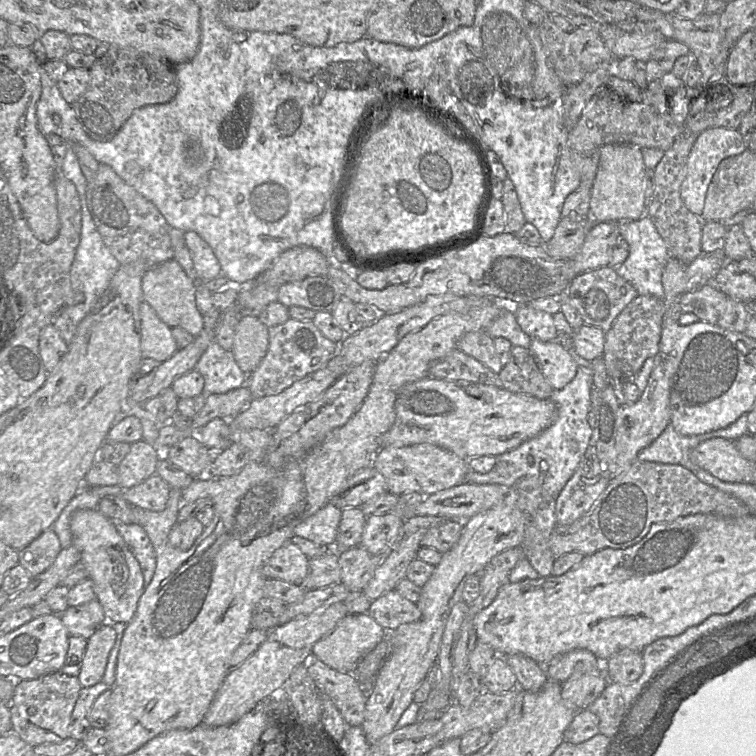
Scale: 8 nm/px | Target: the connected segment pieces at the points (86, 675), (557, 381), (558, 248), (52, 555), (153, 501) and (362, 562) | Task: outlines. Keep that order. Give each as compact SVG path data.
M110 622L101 625L87 640L77 676L82 687L91 687L102 681L108 657L116 641L116 631Z
M532 339L529 347L540 370L554 390L563 389L577 374L578 365L568 345Z
M561 218L551 240L544 243L544 250L555 259L573 258L581 249L593 223L596 222L592 218L582 220Z
M48 529L29 545L18 550L18 561L32 577L35 577L52 565L61 550L58 536L52 529Z
M154 474L142 483L123 489L121 496L130 504L145 510L159 512L166 508L171 487Z
M360 545L337 552L341 583L350 592L363 591L373 576L373 556Z

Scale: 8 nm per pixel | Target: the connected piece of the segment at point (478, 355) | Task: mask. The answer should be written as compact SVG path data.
M486 331L466 333L458 342L457 348L483 363L496 374L501 372L503 366L494 347L494 338Z

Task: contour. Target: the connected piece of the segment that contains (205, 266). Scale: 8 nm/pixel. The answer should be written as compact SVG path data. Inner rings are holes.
M184 232L198 281L214 279L222 274L221 266L210 245L196 232Z

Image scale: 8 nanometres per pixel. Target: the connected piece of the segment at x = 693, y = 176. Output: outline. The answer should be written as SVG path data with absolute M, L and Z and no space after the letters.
M713 127L698 135L689 154L686 175L680 189L682 200L692 213L697 216L702 214L708 187L710 187L710 182L714 181L714 173L718 170L719 165L723 165L723 159L740 154L746 149L745 138L738 129Z

